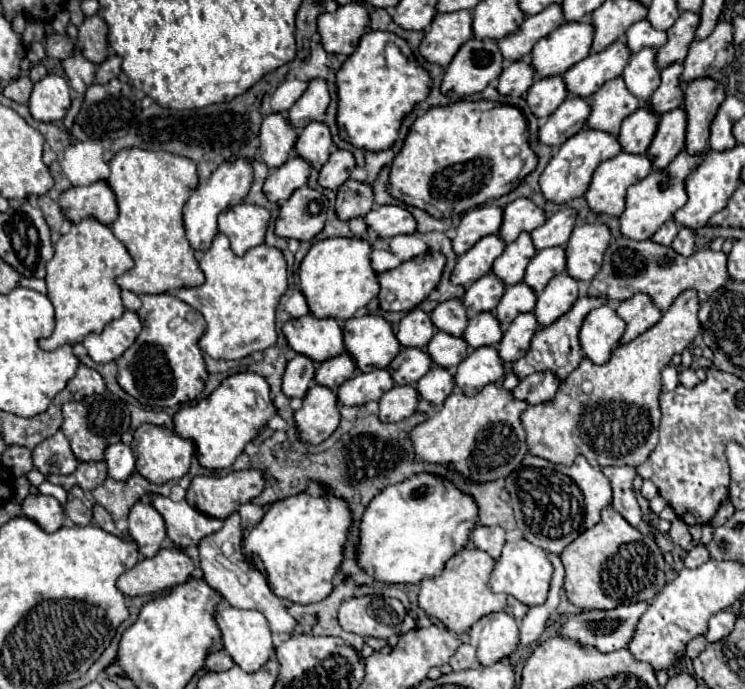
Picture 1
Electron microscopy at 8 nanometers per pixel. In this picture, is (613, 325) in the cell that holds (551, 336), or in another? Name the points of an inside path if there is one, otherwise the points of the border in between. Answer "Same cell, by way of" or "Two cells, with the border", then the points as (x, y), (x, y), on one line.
Two cells, with the border (584, 357), (581, 345), (579, 344), (579, 332), (583, 320), (591, 310), (609, 302)

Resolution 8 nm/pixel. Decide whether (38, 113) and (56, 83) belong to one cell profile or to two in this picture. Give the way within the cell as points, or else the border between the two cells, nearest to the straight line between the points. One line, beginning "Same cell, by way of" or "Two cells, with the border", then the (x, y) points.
Same cell, by way of (37, 100)

